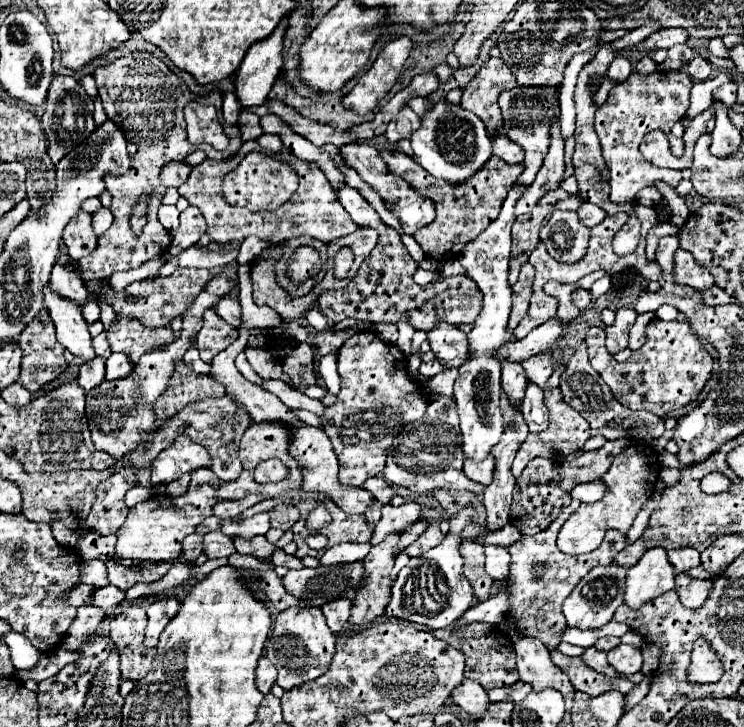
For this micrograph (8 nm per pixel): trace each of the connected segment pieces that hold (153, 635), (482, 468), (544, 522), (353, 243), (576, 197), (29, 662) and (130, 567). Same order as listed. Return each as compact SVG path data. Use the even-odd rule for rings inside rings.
M176 598L156 600L156 602L146 606L146 614L148 614L148 626L146 626L146 638L144 638L146 646L156 646L158 644L160 632L170 622L170 618L176 616L178 606L180 606L180 602Z
M488 454L488 458L484 458L484 462L472 462L470 458L464 460L464 474L474 482L488 486L492 482L492 472L494 472L492 454Z
M536 457L532 462L528 462L520 478L516 478L516 494L512 502L512 524L520 530L520 534L538 534L542 532L568 504L570 504L570 494L562 492L558 482L558 472L556 472L556 462L546 460L546 458Z
M358 226L356 232L340 238L342 244L346 244L346 246L350 246L354 250L354 266L352 266L352 272L356 272L358 266L362 264L362 260L372 252L372 248L376 246L378 238L378 232L374 232L372 228L366 228L366 226Z
M558 188L542 196L530 214L516 218L512 226L512 258L510 258L510 274L508 274L510 286L518 280L520 266L528 260L536 244L540 242L540 228L544 226L544 222L548 222L552 212L556 208L578 210L582 202L584 200L580 198L580 194L568 194L566 190Z
M10 630L10 632L4 636L2 642L8 644L8 648L10 648L10 652L12 652L12 662L14 662L14 666L16 666L18 670L22 670L24 666L28 666L28 668L36 666L36 662L38 662L38 658L40 658L40 652L28 642L28 638L26 638L24 634L18 634L18 632Z
M116 558L104 564L108 568L110 584L118 586L120 590L134 586L134 582L160 580L170 568L170 562L140 562L140 560L116 560Z

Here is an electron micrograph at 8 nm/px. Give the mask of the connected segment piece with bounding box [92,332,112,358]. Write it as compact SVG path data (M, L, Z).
M104 332L92 340L92 346L94 346L96 354L98 354L98 356L104 356L104 358L108 358L110 352L112 352L110 346L108 346L108 342L106 342L106 334L104 334Z

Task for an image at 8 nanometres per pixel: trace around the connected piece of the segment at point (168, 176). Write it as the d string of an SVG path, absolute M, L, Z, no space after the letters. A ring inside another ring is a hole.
M168 162L168 164L162 168L162 172L160 172L160 182L162 182L162 186L166 186L166 188L168 188L168 186L178 188L180 184L184 184L184 182L188 180L190 170L192 170L192 166L184 164L184 162Z

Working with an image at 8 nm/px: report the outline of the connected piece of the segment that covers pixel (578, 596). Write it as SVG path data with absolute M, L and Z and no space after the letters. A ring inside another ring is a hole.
M610 564L610 566L598 566L592 572L588 572L576 588L570 592L570 596L564 600L564 616L570 628L580 630L598 630L604 624L608 624L614 616L614 610L624 602L624 590L626 590L626 568Z

